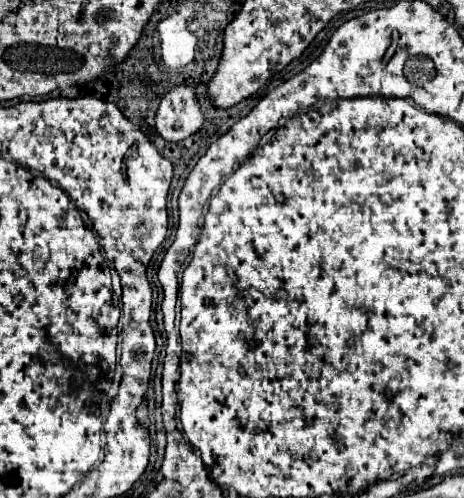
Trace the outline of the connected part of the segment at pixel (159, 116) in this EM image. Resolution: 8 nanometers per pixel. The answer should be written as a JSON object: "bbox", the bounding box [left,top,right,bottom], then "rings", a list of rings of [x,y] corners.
{"bbox":[156,85,204,141],"rings":[[[180,85],[164,95],[164,103],[160,103],[156,113],[156,129],[166,141],[184,141],[198,133],[202,123],[204,113],[192,87]]]}

